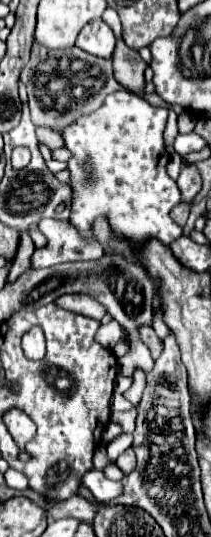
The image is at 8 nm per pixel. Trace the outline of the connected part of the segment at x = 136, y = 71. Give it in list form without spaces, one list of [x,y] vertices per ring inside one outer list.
[[[123,41],[117,43],[115,53],[113,53],[113,71],[115,79],[131,93],[147,99],[155,107],[167,107],[167,101],[163,101],[157,93],[147,93],[145,91],[145,69],[147,63],[139,57],[137,51],[129,49]]]

